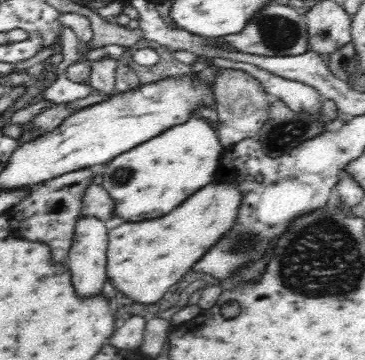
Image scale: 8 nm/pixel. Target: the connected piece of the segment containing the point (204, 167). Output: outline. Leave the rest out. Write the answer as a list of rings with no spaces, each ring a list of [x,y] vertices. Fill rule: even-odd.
[[[193,114],[185,124],[177,124],[171,128],[168,128],[165,132],[161,132],[159,136],[147,140],[135,146],[131,150],[128,150],[126,153],[121,154],[121,156],[116,156],[113,160],[108,162],[108,165],[103,169],[103,183],[102,187],[109,193],[109,196],[112,200],[115,201],[114,216],[119,216],[119,218],[125,218],[126,222],[139,222],[143,220],[153,220],[159,218],[160,216],[165,216],[165,214],[177,208],[186,198],[189,198],[192,194],[195,194],[199,189],[207,186],[207,184],[213,182],[214,174],[216,173],[221,155],[226,148],[223,146],[218,139],[217,133],[213,124],[209,121],[197,117],[197,114]]]

